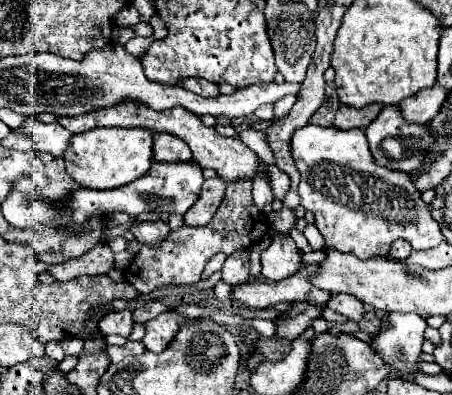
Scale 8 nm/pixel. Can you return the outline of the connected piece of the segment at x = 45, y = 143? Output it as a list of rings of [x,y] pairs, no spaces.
[[[28,116],[28,118],[16,128],[16,132],[26,134],[26,136],[32,136],[34,148],[36,148],[38,152],[48,152],[48,154],[52,154],[54,158],[58,158],[58,156],[64,154],[68,142],[70,142],[70,138],[72,138],[72,134],[70,134],[64,126],[60,126],[58,122],[54,122],[54,124],[44,124],[44,122],[40,122],[36,116]]]

